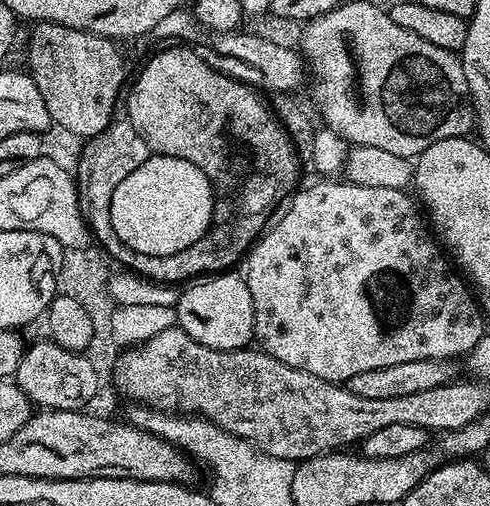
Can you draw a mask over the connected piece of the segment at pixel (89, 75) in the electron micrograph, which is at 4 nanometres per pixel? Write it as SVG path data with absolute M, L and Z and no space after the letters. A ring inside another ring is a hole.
M50 21L34 24L32 29L27 69L43 95L43 103L47 103L50 122L67 127L84 139L99 135L114 119L117 96L127 85L125 61L117 50L118 42Z

